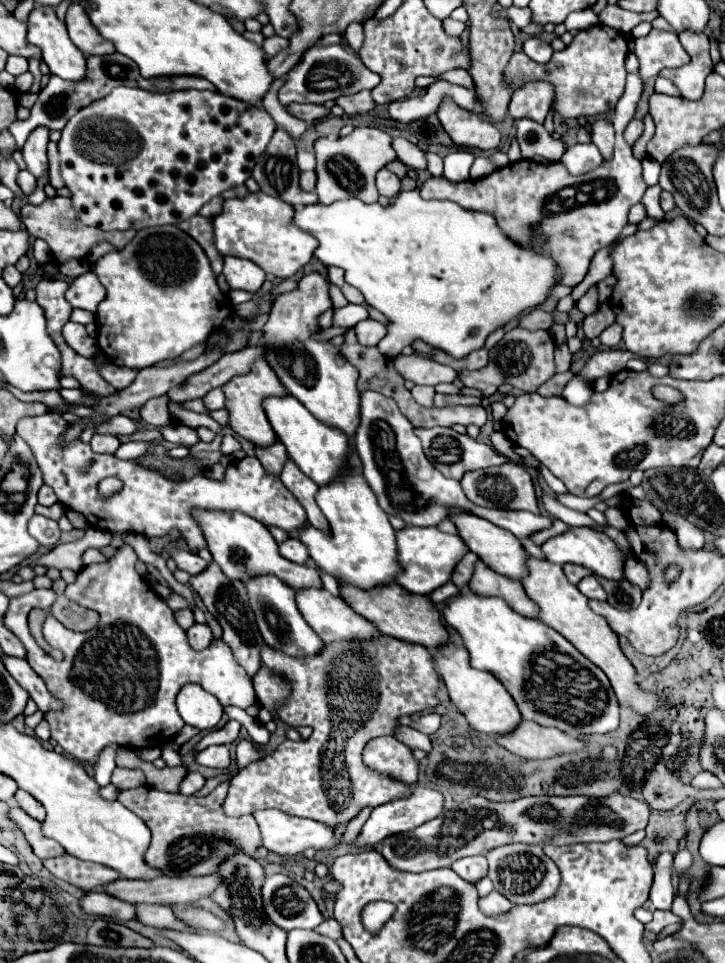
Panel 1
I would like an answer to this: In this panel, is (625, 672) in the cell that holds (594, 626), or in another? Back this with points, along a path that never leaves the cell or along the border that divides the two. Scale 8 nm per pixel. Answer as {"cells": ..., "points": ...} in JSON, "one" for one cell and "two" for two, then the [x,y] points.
{"cells":"one","points":[[612,649]]}

